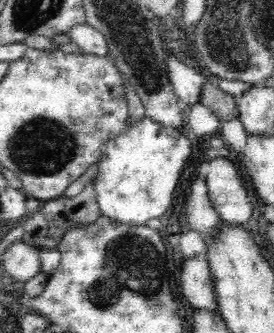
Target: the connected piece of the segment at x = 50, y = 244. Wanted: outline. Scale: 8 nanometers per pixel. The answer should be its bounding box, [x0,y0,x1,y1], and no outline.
[21,178,100,249]

